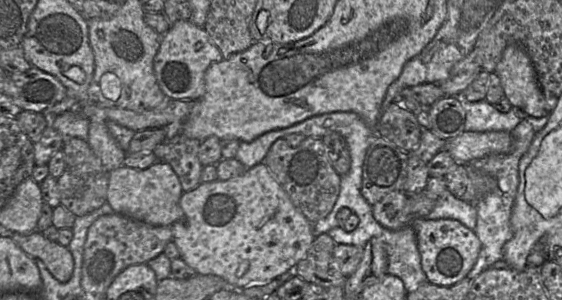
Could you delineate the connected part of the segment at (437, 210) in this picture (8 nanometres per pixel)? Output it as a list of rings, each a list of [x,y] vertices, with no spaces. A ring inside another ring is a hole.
[[[446,188],[436,200],[433,210],[425,218],[457,220],[475,232],[477,210],[475,203],[459,200]]]

